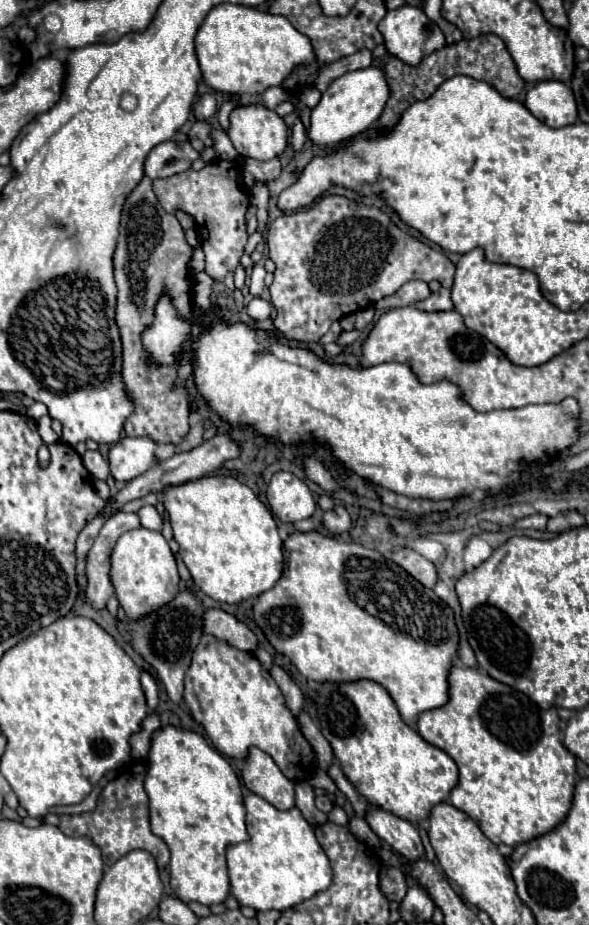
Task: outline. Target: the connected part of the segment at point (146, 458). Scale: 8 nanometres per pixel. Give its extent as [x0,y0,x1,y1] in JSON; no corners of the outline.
[109,438,157,482]

